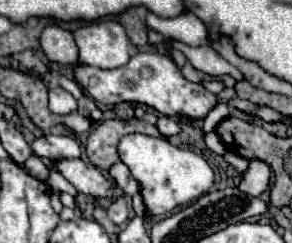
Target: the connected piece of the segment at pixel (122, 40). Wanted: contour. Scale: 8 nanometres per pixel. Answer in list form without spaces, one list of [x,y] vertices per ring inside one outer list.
[[[98,21],[74,31],[76,45],[80,49],[80,63],[116,69],[128,63],[128,35],[116,21]]]

